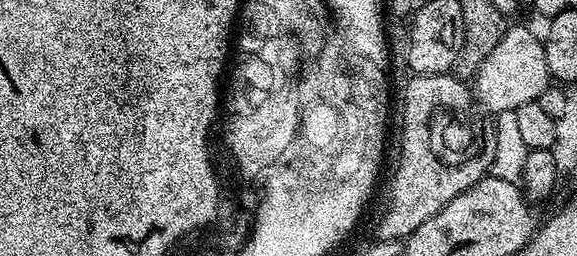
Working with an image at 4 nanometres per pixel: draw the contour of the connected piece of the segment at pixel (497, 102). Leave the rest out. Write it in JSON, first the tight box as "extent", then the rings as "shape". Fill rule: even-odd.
{"extent":[473,25,549,115],"shape":[[[508,25],[501,36],[501,44],[489,52],[489,56],[473,79],[473,93],[492,115],[514,110],[521,104],[538,102],[549,85],[543,43],[527,26]]]}

